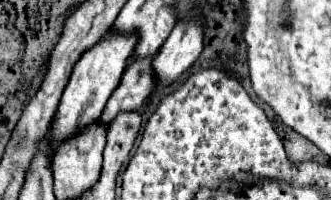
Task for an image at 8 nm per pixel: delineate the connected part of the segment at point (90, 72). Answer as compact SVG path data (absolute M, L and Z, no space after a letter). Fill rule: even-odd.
M104 35L98 45L94 45L90 51L86 51L80 61L74 65L74 71L70 75L70 81L62 93L60 105L54 113L54 119L50 123L50 153L54 155L58 145L62 145L62 141L66 141L66 137L76 137L78 133L82 133L82 129L86 129L88 123L94 123L108 97L112 95L112 91L118 87L122 71L126 69L126 59L132 53L136 43L136 37L112 37L112 35Z

